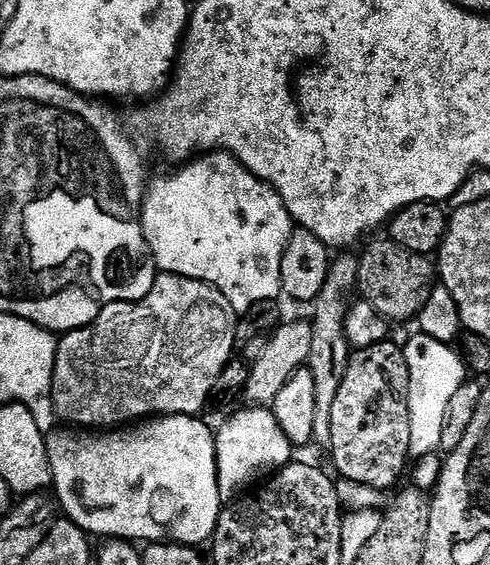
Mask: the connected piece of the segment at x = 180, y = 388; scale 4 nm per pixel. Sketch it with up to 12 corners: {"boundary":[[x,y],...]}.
{"boundary":[[159,272],[58,341],[57,420],[201,414],[235,356],[216,287]]}

